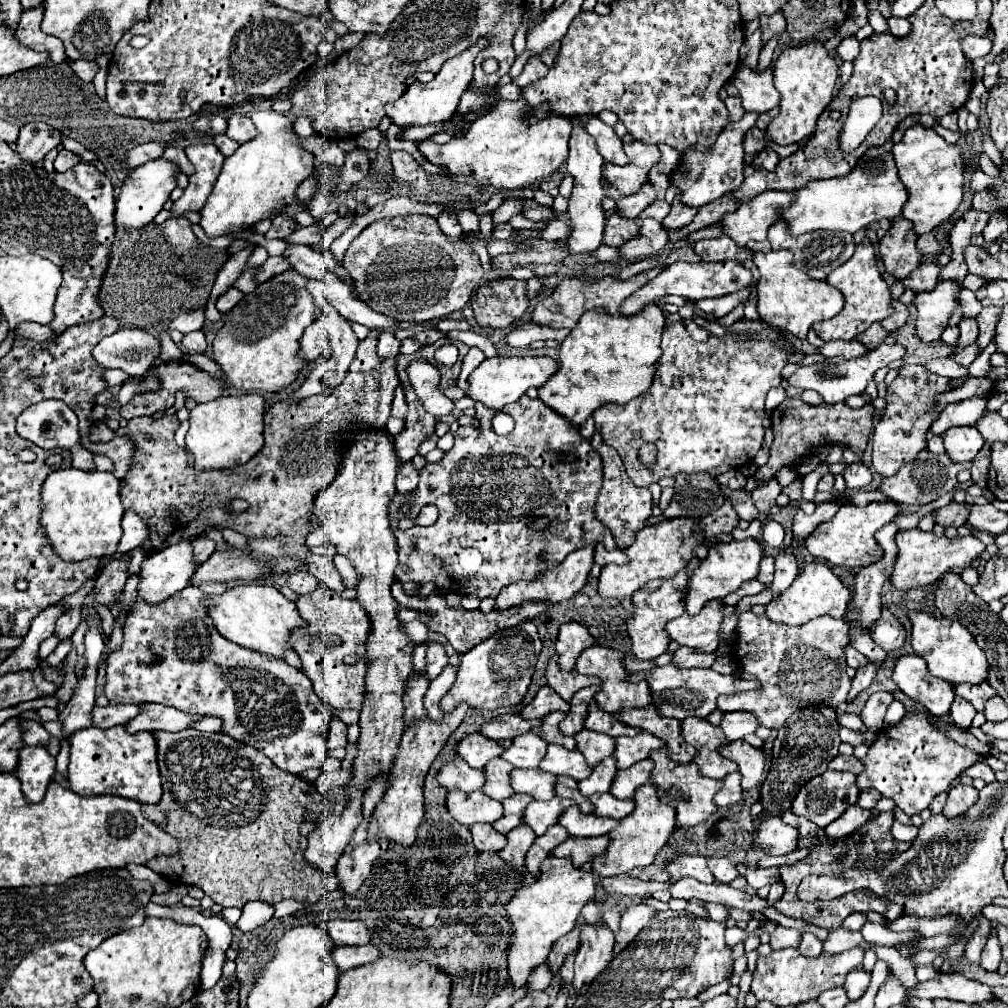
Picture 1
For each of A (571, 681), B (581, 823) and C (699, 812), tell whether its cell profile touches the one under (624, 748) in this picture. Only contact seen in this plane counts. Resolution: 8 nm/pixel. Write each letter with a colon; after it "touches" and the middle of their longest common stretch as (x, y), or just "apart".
A: apart
B: apart
C: touches (654, 749)

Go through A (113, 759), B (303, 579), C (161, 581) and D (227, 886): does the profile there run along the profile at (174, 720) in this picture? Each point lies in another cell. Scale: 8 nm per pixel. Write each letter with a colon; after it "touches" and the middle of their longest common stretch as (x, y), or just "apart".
A: touches (138, 731)
B: apart
C: apart
D: touches (173, 731)

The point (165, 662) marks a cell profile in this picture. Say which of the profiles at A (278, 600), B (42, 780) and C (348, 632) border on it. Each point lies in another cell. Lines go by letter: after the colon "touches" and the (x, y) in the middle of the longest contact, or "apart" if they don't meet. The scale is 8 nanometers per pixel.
A: touches (231, 640)
B: apart
C: touches (315, 690)

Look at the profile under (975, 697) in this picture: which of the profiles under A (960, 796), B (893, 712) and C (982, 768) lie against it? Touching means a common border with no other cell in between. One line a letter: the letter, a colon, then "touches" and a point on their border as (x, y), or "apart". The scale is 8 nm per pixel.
A: apart
B: apart
C: apart

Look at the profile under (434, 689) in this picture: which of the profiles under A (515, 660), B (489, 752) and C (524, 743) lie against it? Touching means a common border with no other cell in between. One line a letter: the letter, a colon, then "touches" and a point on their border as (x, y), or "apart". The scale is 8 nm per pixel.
A: touches (448, 690)
B: apart
C: apart

